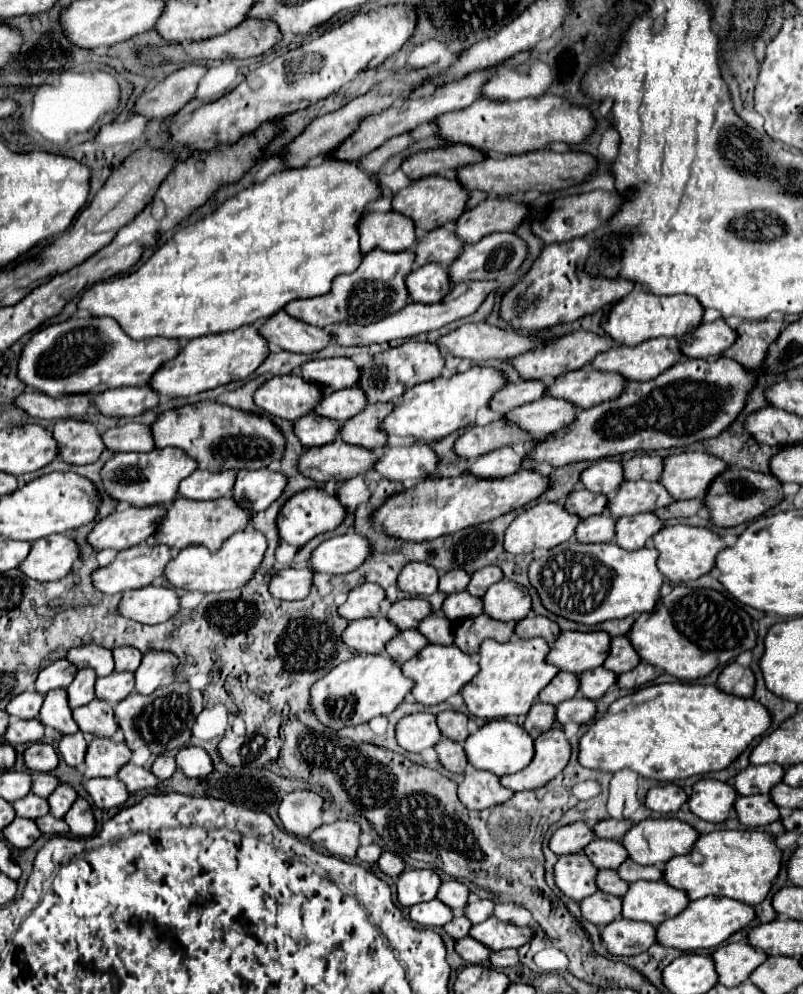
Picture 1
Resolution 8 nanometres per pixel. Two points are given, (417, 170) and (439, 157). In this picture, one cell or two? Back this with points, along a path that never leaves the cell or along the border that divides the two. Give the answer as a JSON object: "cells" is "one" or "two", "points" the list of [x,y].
{"cells":"one","points":[[427,159]]}

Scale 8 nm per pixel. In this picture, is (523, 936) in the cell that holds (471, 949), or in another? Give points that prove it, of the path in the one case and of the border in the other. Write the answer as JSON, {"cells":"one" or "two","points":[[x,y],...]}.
{"cells":"two","points":[[469,935],[493,951]]}

